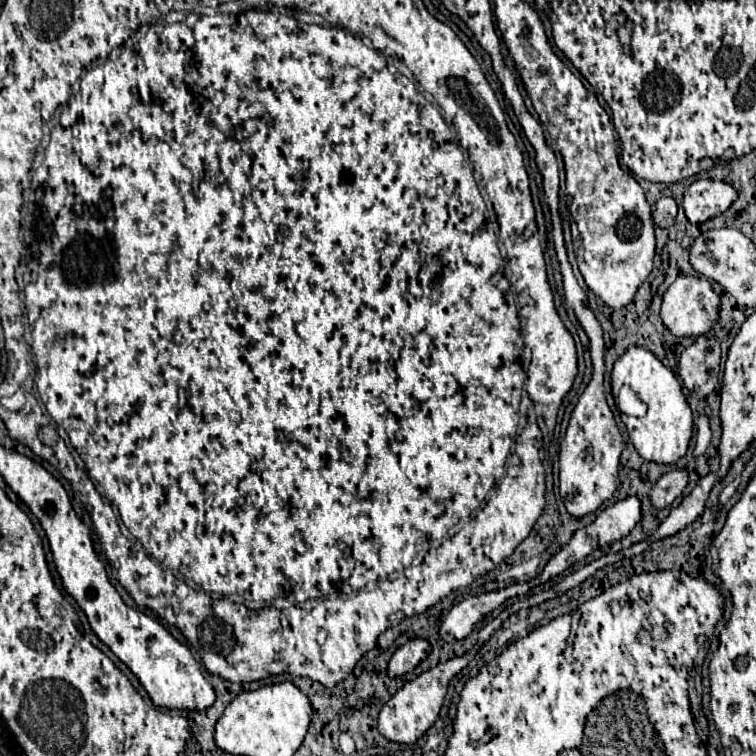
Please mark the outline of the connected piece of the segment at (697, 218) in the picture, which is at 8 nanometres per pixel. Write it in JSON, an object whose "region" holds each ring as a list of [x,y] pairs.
{"region":[[[698,179],[684,193],[684,211],[690,223],[704,223],[720,213],[724,213],[738,193],[730,183]]]}

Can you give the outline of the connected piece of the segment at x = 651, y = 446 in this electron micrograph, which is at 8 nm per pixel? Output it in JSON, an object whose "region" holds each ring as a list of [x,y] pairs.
{"region":[[[630,345],[614,363],[612,369],[612,393],[618,397],[622,385],[630,385],[634,395],[648,407],[644,417],[628,417],[620,415],[622,423],[628,429],[630,441],[634,443],[640,457],[654,463],[676,463],[688,449],[688,441],[692,437],[692,411],[682,393],[682,387],[676,375],[662,365],[650,351]]]}

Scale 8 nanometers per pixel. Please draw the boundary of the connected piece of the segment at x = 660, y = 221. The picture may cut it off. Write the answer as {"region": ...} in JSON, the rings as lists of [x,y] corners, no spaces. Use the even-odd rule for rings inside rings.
{"region":[[[672,197],[658,199],[658,203],[652,211],[652,217],[658,227],[672,227],[674,219],[676,219],[676,201]]]}

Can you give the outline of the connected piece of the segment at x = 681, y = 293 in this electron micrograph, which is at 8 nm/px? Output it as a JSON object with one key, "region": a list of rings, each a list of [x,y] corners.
{"region":[[[680,275],[664,293],[662,301],[662,321],[664,325],[678,337],[698,337],[706,331],[710,331],[718,319],[718,309],[720,309],[720,297],[712,291],[710,281],[700,279],[700,277],[686,277]]]}

